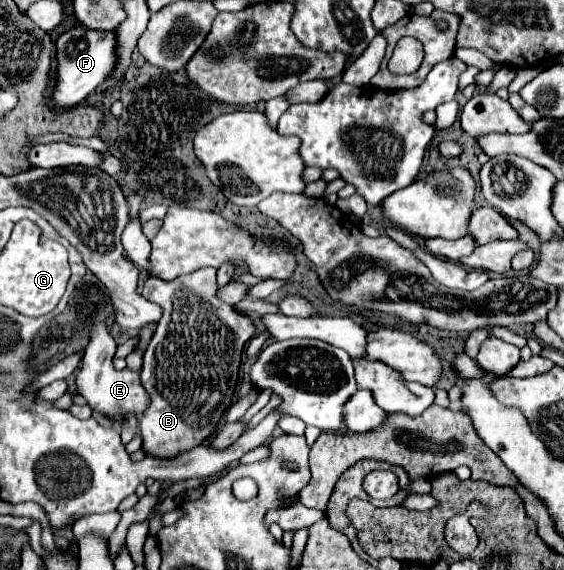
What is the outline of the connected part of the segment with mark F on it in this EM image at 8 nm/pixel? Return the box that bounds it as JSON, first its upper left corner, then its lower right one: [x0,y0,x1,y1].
[53,28,117,110]

